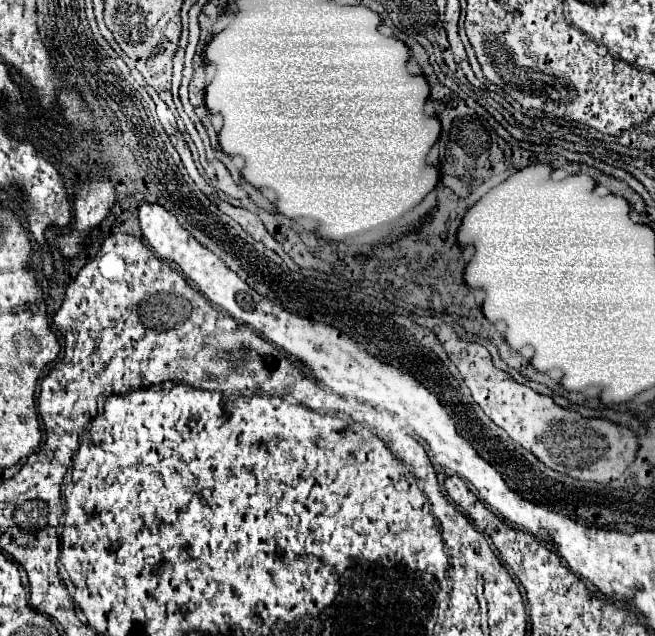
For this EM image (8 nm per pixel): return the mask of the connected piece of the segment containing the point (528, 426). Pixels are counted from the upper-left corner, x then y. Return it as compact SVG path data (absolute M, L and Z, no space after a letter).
M451 328L449 360L461 372L473 400L483 408L483 412L551 470L573 476L577 480L607 484L619 478L623 470L633 462L639 444L637 436L631 430L617 426L605 418L581 418L581 414L573 410L559 408L551 396L537 394L529 386L517 384L507 372L495 368L487 348L459 340Z

